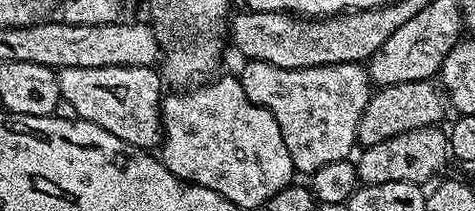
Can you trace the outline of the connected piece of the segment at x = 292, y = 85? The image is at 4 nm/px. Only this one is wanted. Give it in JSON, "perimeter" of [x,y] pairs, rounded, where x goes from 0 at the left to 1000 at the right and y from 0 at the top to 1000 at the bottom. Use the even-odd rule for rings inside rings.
{"perimeter":[[[535,284],[509,303],[516,455],[524,455],[533,493],[564,521],[575,569],[583,569],[600,701],[608,701],[608,739],[632,829],[653,834],[661,806],[701,758],[741,744],[752,692],[752,588],[760,588],[760,540],[785,441],[785,393],[758,299],[728,294],[632,332],[602,332]]]}

